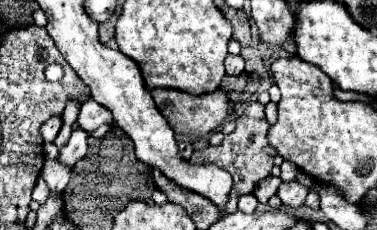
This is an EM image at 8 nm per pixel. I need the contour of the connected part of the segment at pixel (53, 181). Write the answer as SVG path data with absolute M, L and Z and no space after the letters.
M60 160L58 162L44 162L40 176L46 180L50 192L62 194L66 184L68 184L68 180L70 180L70 176L72 176L72 166L64 164Z

